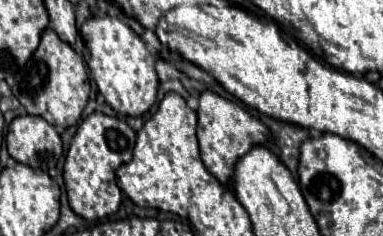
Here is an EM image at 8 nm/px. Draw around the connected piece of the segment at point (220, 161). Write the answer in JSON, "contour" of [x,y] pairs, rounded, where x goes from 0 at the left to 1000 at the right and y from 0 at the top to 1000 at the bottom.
{"contour":[[[530,386],[520,403],[520,462],[514,462],[514,589],[520,589],[520,631],[525,631],[525,674],[535,691],[535,708],[561,742],[567,767],[577,767],[582,784],[598,792],[598,758],[608,733],[608,699],[614,682],[640,657],[655,614],[671,606],[692,606],[697,597],[697,538],[655,496],[629,445],[556,394],[556,386]]]}

